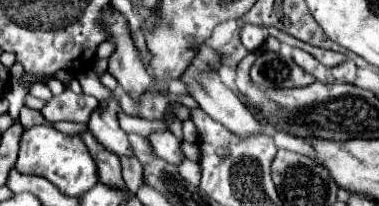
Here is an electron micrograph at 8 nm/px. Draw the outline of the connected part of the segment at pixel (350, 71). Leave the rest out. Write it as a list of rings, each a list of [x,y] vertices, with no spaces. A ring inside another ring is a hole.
[[[347,59],[345,63],[333,67],[331,73],[337,81],[343,81],[343,83],[355,83],[357,81],[357,65],[351,59]]]

